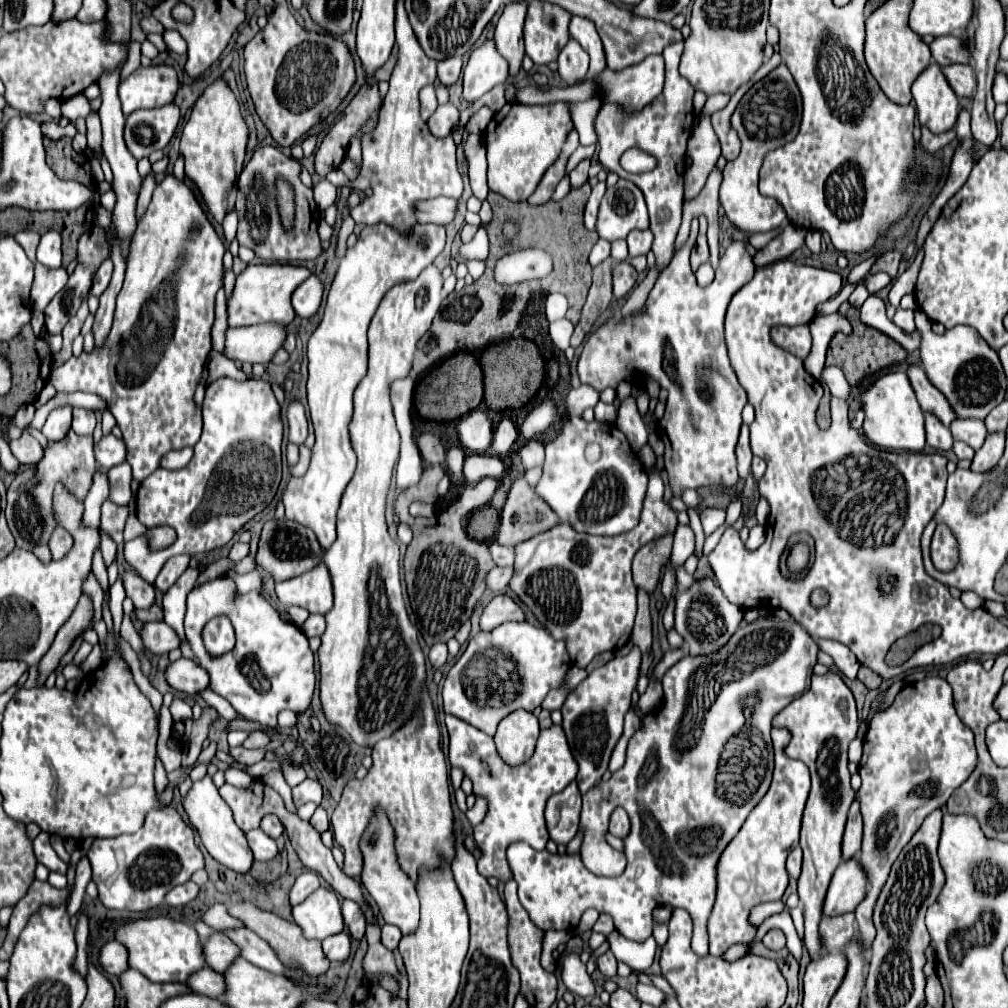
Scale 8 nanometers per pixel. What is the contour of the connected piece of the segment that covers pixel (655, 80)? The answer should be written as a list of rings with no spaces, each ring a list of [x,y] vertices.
[[[649,55],[641,63],[619,73],[605,69],[597,81],[601,93],[605,93],[605,101],[615,101],[627,111],[641,109],[663,91],[665,61],[661,55]]]

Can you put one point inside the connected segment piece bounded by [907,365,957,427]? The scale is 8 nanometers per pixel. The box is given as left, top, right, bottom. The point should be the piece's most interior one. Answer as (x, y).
(931, 399)

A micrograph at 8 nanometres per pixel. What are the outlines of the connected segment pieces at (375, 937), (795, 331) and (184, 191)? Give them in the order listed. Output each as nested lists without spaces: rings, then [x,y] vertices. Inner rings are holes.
[[[367,923],[365,937],[369,941],[369,951],[363,959],[365,973],[389,972],[395,975],[399,981],[398,996],[407,1000],[408,979],[395,967],[393,953],[387,947],[383,947],[383,943],[379,939],[379,925]]]
[[[803,325],[803,327],[777,327],[773,329],[773,341],[779,345],[779,347],[785,347],[787,351],[795,353],[797,357],[805,359],[811,351],[811,333],[809,333],[809,327]]]
[[[165,175],[155,187],[151,203],[139,219],[137,231],[129,243],[125,283],[117,297],[113,327],[103,347],[93,347],[91,353],[83,351],[79,357],[71,357],[65,365],[51,371],[49,383],[57,391],[85,391],[107,401],[107,411],[113,413],[121,427],[133,479],[139,483],[161,467],[163,455],[175,449],[193,447],[201,437],[201,405],[195,403],[193,395],[211,351],[211,325],[215,293],[221,287],[223,253],[225,243],[211,227],[193,191],[173,175]],[[155,407],[159,415],[153,415]]]

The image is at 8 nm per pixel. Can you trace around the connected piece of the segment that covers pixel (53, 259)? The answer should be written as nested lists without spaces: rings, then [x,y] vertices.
[[[45,233],[37,247],[37,261],[45,267],[61,267],[61,235]]]

